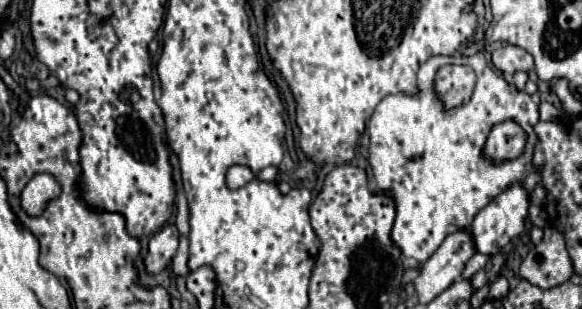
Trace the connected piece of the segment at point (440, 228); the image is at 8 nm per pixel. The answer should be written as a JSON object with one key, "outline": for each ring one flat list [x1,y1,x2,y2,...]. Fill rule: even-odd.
{"outline":[[483,52,473,56,461,56,477,74,477,86,469,104,455,108,453,112,433,112,431,80,433,72,445,62,457,62,457,56,433,56,417,74,417,96,385,96,373,116,369,118,367,132,371,136,369,162,377,182,377,190,385,190,393,196,397,206,397,218,393,224,393,242,401,248,403,256,425,262,445,240,447,234,469,226,475,214,487,206,505,186,525,180,533,170,533,148,537,136,533,132,539,122,539,106,533,98,507,84,505,78,495,72],[513,118,527,132,525,156,503,164,493,164,481,158,481,144,489,130,503,120]]}

